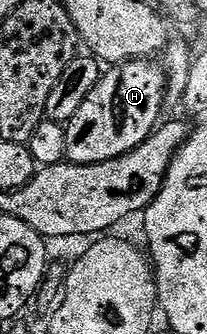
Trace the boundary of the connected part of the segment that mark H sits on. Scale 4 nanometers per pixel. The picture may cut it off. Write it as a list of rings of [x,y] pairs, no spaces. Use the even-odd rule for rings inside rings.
[[[156,59],[147,60],[127,60],[123,64],[114,64],[102,75],[101,81],[95,86],[95,90],[91,90],[91,94],[87,94],[87,102],[83,102],[83,106],[79,106],[77,113],[69,119],[69,123],[65,125],[65,133],[67,134],[67,154],[65,160],[70,164],[98,164],[99,162],[107,162],[111,158],[119,158],[123,154],[127,154],[131,150],[135,150],[135,146],[142,144],[146,140],[154,128],[157,127],[162,119],[161,107],[165,104],[165,72],[157,65]]]

